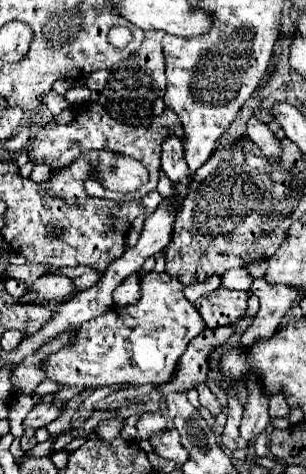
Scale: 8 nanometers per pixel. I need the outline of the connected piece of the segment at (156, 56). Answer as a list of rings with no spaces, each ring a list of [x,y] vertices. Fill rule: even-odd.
[[[145,31],[145,41],[141,49],[125,63],[115,63],[111,69],[95,71],[89,75],[89,81],[85,85],[91,89],[91,101],[97,101],[103,105],[111,117],[123,123],[149,123],[159,113],[163,113],[163,93],[165,93],[165,63],[161,53],[161,39],[163,31]],[[121,95],[121,101],[119,101]]]

